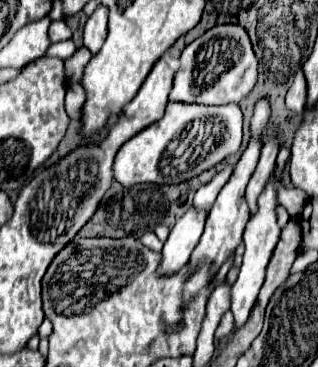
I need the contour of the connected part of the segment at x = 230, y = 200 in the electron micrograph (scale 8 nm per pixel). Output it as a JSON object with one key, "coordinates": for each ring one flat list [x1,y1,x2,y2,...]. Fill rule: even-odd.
{"coordinates":[[261,98,255,106,255,114,251,118,251,142,247,146,247,150,241,154,237,166,235,166,235,172,231,176,231,180,225,184,225,188,219,192,213,208,209,210,209,218,207,218,207,224,205,224,205,232,201,236,201,242,197,244,197,248,193,250,191,254,191,260,189,264,197,268,197,272,189,278,189,282,185,284,185,300,191,300,203,286,207,286,209,278,221,268,221,264,235,252,235,248,241,244,241,236,243,236,243,230,245,230,245,224,250,219,250,212,245,200,245,189,253,174,253,168,257,166,257,160,259,160,259,152,261,152,261,140,259,140,259,134,263,132,263,128,267,126,269,122,269,116,271,116,271,110,269,110,269,102,265,98]]}

